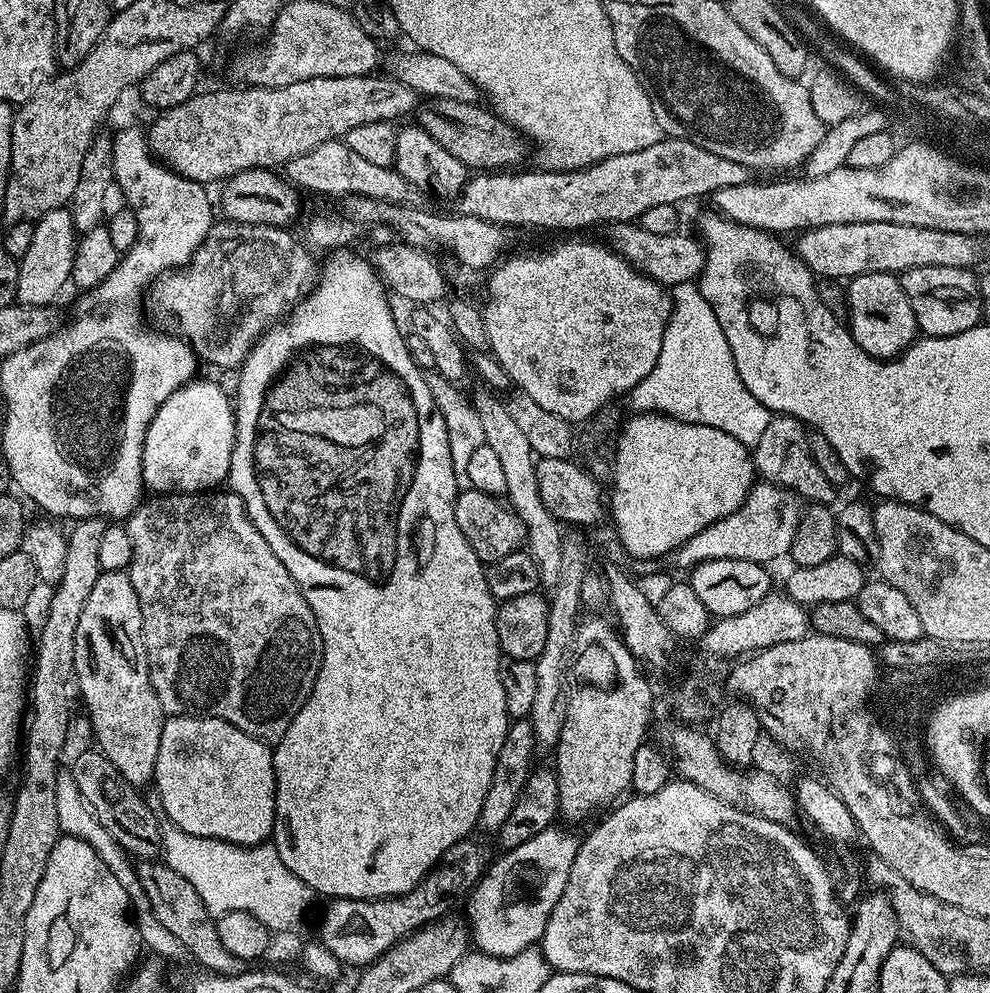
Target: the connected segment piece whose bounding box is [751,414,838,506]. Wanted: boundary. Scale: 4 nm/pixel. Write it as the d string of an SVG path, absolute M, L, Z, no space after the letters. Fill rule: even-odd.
M783 414L773 415L770 426L766 426L751 453L754 472L761 481L796 493L801 501L828 506L833 503L831 500L835 498L838 488L830 482L830 478L826 478L826 474L822 474L818 462L814 462L808 434L809 429L802 421Z

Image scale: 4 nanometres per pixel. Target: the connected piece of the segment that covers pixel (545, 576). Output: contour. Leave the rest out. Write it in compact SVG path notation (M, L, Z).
M481 388L474 398L472 405L481 419L484 443L490 446L491 450L501 461L504 468L507 490L505 497L507 503L515 510L525 529L526 550L538 562L540 571L540 582L544 586L553 586L559 580L562 565L562 546L564 545L564 534L559 521L556 521L546 510L542 502L541 494L538 491L536 455L530 446L530 440L518 427L518 422L510 417L507 403L496 397L489 389Z

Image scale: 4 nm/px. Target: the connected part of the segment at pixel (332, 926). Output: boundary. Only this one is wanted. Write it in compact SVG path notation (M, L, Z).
M455 866L444 868L444 872L429 872L410 890L405 896L389 896L387 900L338 900L335 898L327 901L328 909L320 920L319 943L330 950L341 962L341 965L360 964L367 966L374 963L384 952L395 947L404 937L409 937L428 925L435 924L441 918L449 915L448 907L457 899L456 888L460 888L460 872L456 872Z

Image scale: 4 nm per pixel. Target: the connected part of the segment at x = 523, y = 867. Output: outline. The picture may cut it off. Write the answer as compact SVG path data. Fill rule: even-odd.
M553 826L542 830L542 834L534 834L530 842L522 842L522 846L514 846L500 854L504 856L497 855L466 900L468 903L466 924L470 929L471 943L488 956L513 956L522 950L539 945L546 930L546 922L554 906L558 906L562 890L566 890L566 878L570 878L570 866L574 866L580 842L579 835L563 832L560 826Z

